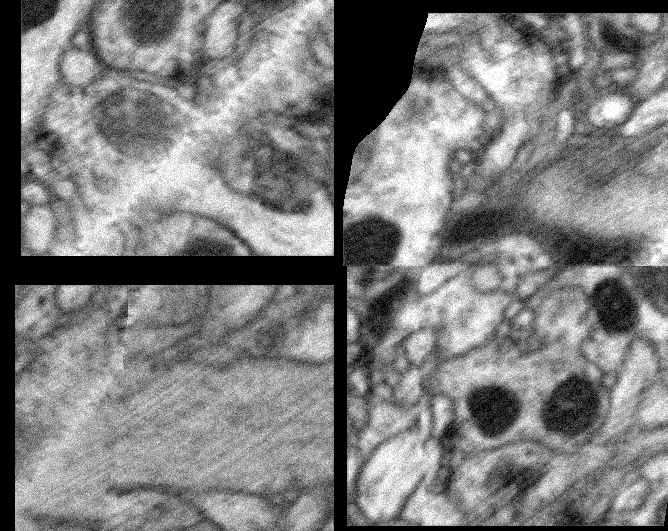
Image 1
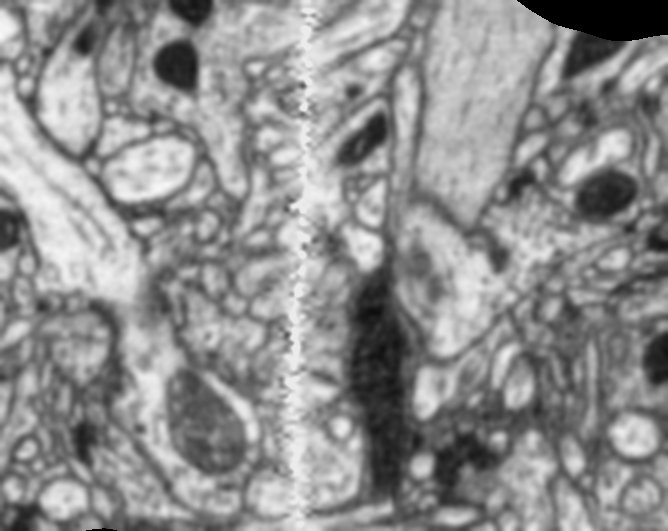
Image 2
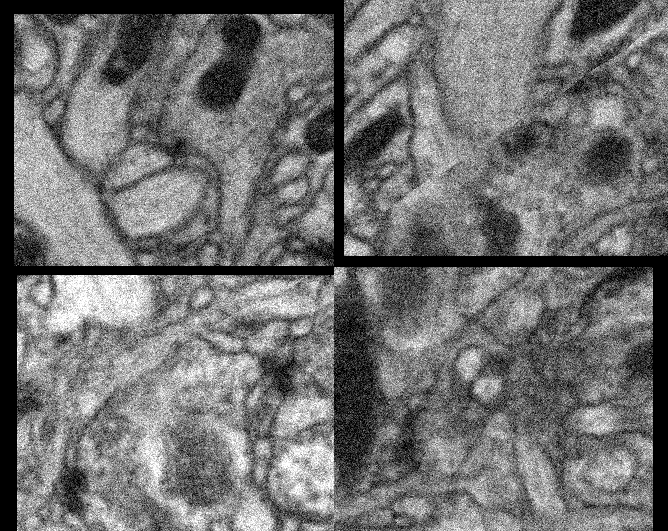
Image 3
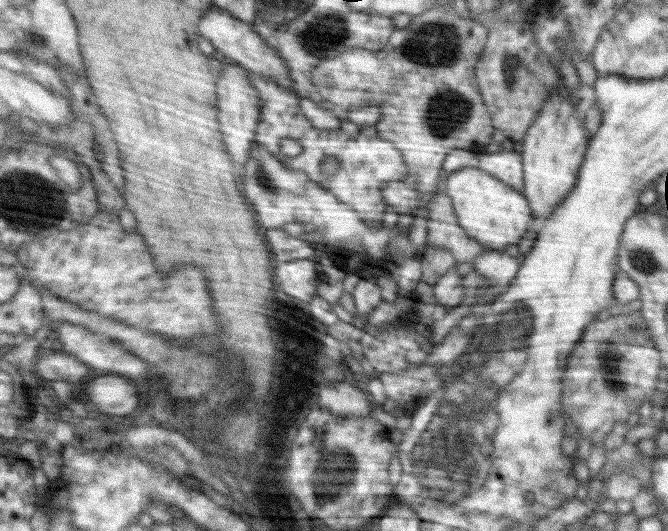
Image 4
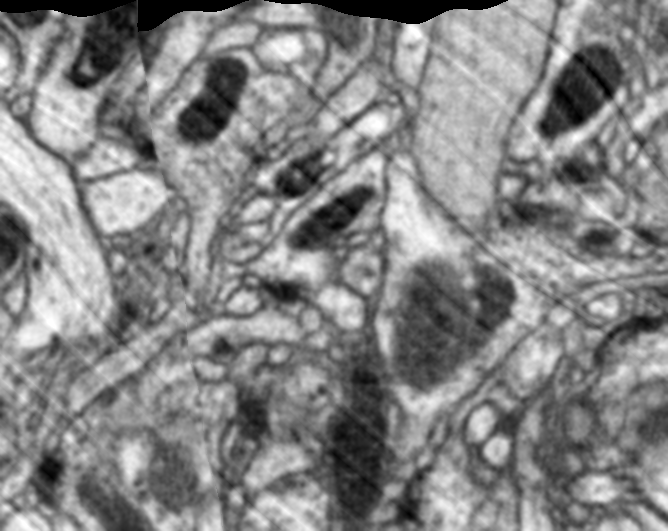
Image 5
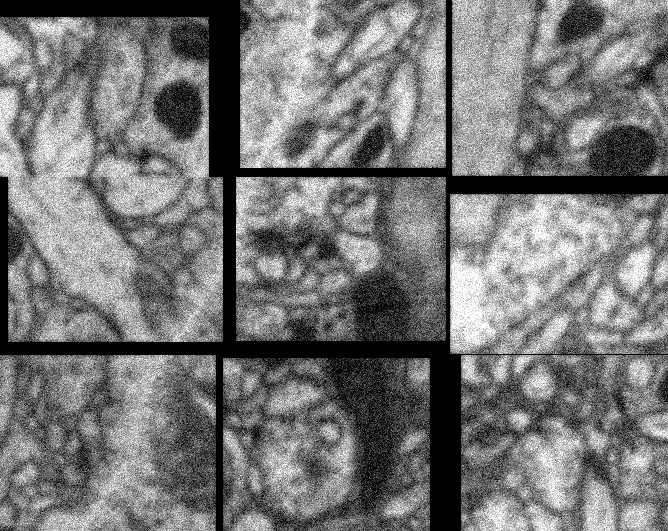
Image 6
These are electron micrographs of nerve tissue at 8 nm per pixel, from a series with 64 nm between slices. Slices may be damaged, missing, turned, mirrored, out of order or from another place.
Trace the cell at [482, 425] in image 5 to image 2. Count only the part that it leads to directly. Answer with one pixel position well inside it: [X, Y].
[500, 361]

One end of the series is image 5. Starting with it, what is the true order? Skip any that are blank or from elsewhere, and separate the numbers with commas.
5, 3, 2, 6, 4, 1

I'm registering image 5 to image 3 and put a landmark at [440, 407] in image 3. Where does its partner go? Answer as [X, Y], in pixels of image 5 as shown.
[448, 466]

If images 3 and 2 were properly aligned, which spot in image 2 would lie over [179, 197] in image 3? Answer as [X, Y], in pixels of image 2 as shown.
[167, 164]

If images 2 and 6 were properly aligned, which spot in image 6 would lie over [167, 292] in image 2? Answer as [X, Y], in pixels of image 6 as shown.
[171, 297]

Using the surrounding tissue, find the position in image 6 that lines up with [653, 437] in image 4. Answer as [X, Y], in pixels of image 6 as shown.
[5, 423]

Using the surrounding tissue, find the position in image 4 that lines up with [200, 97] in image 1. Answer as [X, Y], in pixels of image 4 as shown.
[404, 410]

